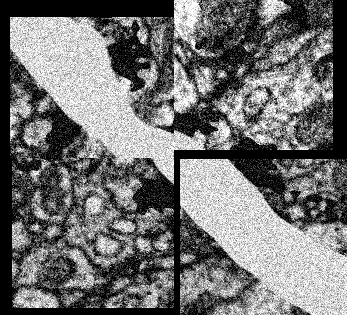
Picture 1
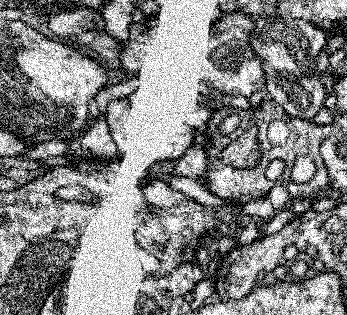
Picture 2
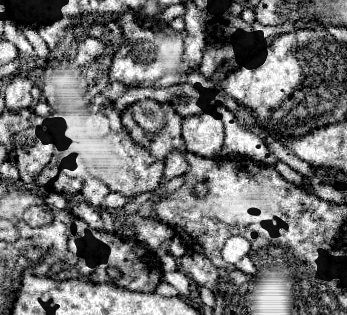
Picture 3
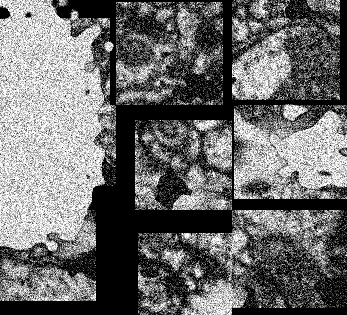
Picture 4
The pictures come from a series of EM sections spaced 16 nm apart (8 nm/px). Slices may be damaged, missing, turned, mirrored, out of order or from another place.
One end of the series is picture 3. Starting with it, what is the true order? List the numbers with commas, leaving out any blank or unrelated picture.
3, 4, 2, 1

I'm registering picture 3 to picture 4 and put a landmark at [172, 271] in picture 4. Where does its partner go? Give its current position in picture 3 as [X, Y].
[150, 248]

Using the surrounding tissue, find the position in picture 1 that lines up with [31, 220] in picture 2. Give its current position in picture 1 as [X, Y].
[301, 92]

